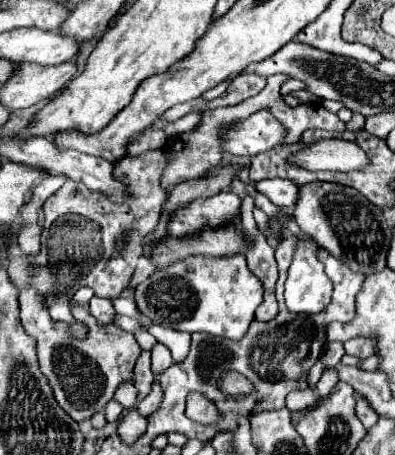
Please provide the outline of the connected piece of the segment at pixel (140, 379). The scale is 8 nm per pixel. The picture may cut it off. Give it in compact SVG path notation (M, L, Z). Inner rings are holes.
M144 350L134 366L134 386L138 390L138 400L142 400L150 392L152 382L154 382L154 374L150 370L150 352Z

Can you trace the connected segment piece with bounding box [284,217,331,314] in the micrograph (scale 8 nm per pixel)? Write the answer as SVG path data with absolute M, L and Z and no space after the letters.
M294 217L288 222L288 228L292 234L300 236L300 244L294 252L292 266L288 270L288 280L285 282L284 299L287 308L293 313L314 313L317 307L326 307L331 301L331 291L329 291L329 279L324 272L324 266L316 258L316 250L320 248L308 234L300 232Z

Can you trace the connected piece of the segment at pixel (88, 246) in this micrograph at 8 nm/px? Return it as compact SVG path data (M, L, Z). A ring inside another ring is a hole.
M162 150L146 152L138 158L122 158L114 164L114 172L120 182L128 184L130 198L124 204L112 204L104 194L90 192L82 182L66 180L64 186L52 194L42 210L46 214L42 230L42 250L38 256L28 258L24 254L10 256L8 272L18 290L32 284L46 296L50 316L54 322L70 322L70 298L80 286L92 286L100 298L118 298L124 286L130 282L138 258L144 250L144 236L154 232L166 192L160 188L160 176L166 164ZM122 230L134 230L130 246L122 254L114 254L114 242Z

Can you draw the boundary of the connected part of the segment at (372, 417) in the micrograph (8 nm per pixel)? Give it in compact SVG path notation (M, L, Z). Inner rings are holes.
M356 394L356 416L364 424L364 428L372 428L378 420L378 414L362 398L358 398L358 394Z

